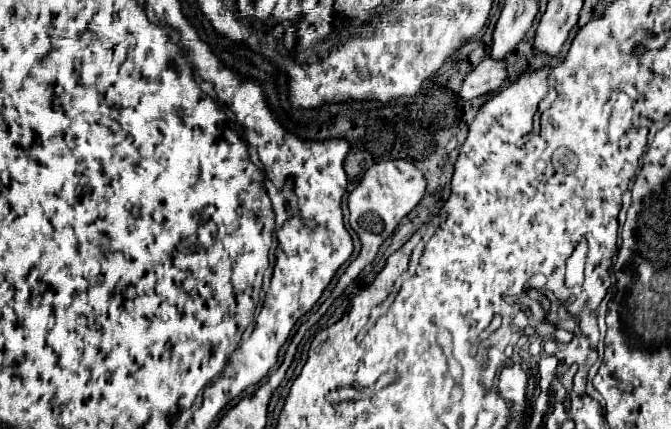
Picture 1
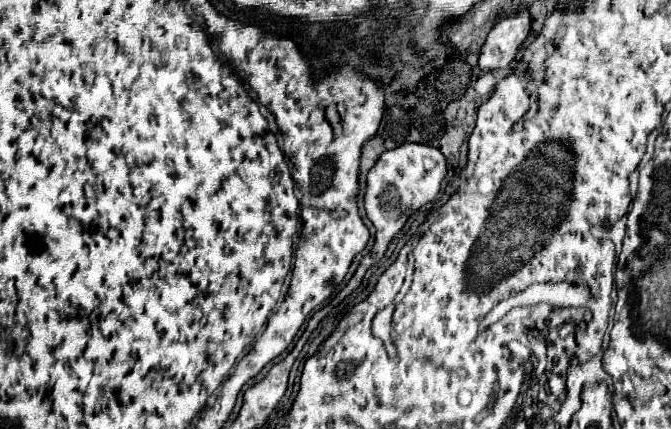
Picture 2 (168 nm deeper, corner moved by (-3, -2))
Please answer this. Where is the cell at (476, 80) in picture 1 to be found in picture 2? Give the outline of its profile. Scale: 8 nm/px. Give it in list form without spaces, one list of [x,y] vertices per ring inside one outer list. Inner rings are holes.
[[[527,7],[517,9],[507,19],[499,21],[489,31],[489,35],[481,47],[479,67],[483,71],[509,67],[509,63],[519,53],[529,29],[531,29],[531,13]]]

